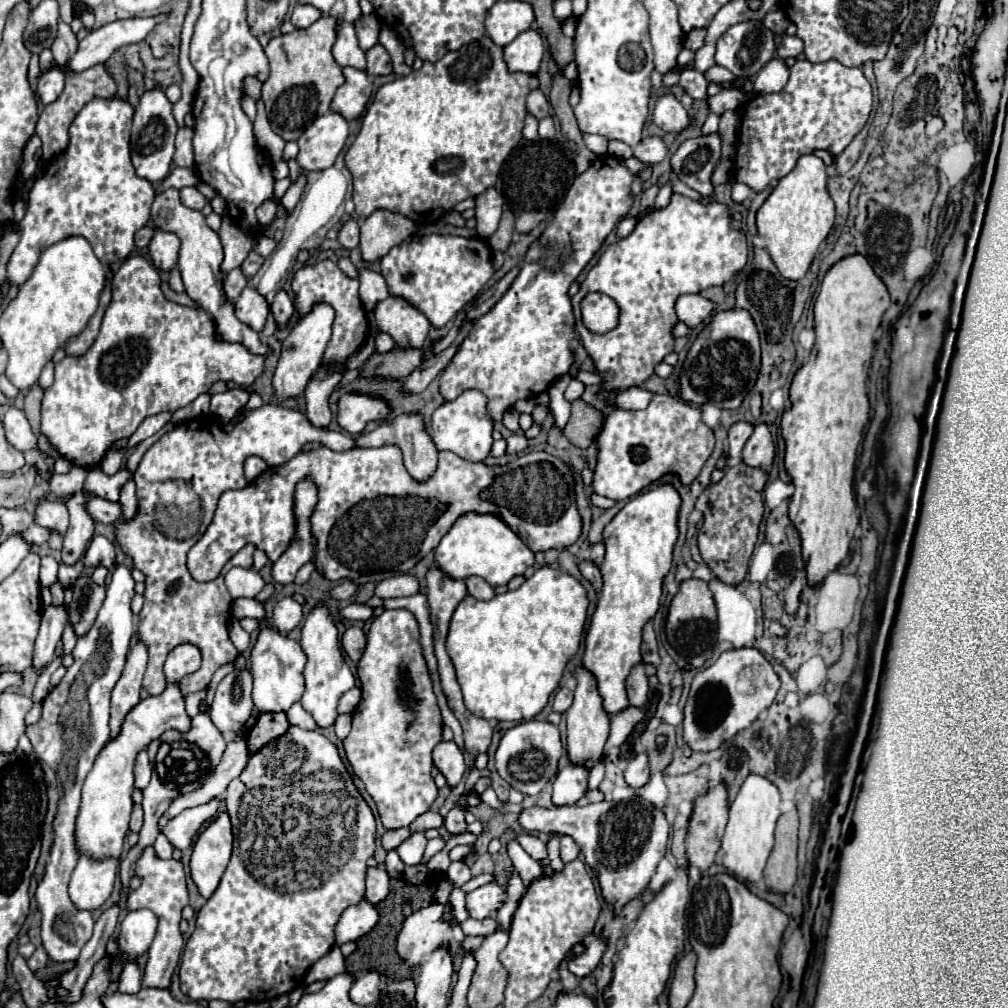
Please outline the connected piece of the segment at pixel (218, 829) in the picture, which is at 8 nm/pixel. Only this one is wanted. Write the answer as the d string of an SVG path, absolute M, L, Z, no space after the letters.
M219 813L217 819L205 827L193 847L191 877L199 887L199 893L209 899L227 869L233 847L233 833L227 813Z

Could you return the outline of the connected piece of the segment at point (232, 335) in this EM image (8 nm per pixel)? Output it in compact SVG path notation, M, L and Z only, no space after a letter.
M171 187L155 197L155 203L151 209L151 219L157 229L179 235L179 239L181 239L179 271L181 271L181 277L185 283L185 291L193 301L197 301L205 311L209 311L213 315L213 321L217 323L217 331L223 335L223 339L229 343L243 343L251 353L265 355L269 349L259 341L257 331L253 331L251 327L247 327L233 315L233 305L223 295L223 275L219 271L219 265L223 261L223 247L221 247L219 235L213 229L209 229L209 225L205 223L203 213L185 207L181 203L179 189Z

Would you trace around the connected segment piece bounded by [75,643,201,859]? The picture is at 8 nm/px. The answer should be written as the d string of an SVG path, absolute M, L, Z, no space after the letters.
M179 643L165 661L165 691L161 695L149 695L139 701L123 719L121 731L117 737L109 739L105 747L99 751L93 769L89 771L83 785L83 799L77 819L77 847L79 853L89 853L95 859L119 857L123 849L123 839L129 830L129 821L134 806L133 767L137 755L149 747L151 741L159 739L165 731L173 729L179 733L187 733L191 729L191 717L185 711L185 695L179 689L179 681L185 675L195 673L201 667L201 651L193 643Z

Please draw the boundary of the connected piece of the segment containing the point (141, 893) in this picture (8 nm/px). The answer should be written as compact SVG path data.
M145 847L139 861L137 861L137 869L135 873L139 877L143 877L143 883L139 889L131 891L127 897L127 909L139 909L139 907L147 907L151 909L157 919L157 933L155 939L149 947L149 961L145 967L145 977L143 977L143 987L161 987L167 989L171 985L171 975L173 969L179 963L181 957L181 949L183 949L183 935L179 931L179 921L181 921L181 911L185 905L189 905L189 889L187 889L187 879L185 879L185 869L183 869L183 861L179 859L159 859L155 855L153 847Z

